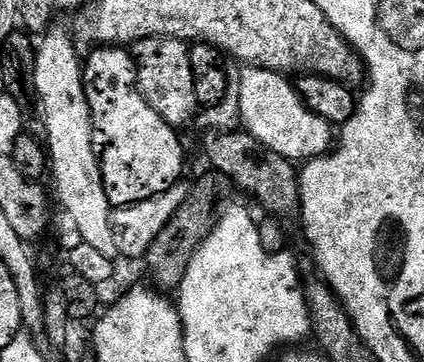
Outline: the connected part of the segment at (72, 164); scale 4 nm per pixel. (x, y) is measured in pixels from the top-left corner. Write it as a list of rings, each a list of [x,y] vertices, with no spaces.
[[[58,28],[46,31],[41,38],[43,43],[38,43],[35,51],[35,101],[37,114],[47,125],[45,145],[49,151],[49,174],[52,179],[55,177],[54,197],[57,202],[59,197],[81,241],[115,260],[120,253],[111,227],[113,207],[109,196],[105,196],[95,130],[91,127],[89,100],[83,87],[81,54],[79,58],[75,51],[76,39],[68,31],[67,34]]]

